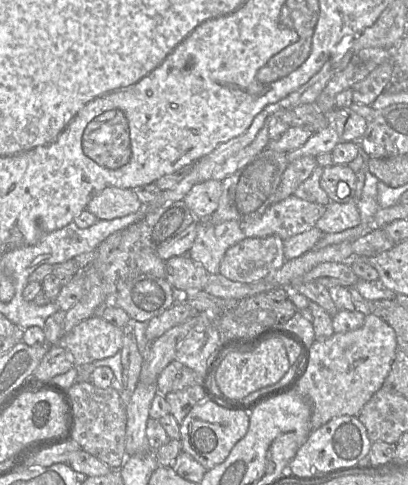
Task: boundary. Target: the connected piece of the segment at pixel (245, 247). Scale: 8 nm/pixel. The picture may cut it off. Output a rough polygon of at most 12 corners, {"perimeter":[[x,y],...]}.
{"perimeter":[[246,237],[225,252],[218,274],[261,281],[284,264],[283,239]]}

